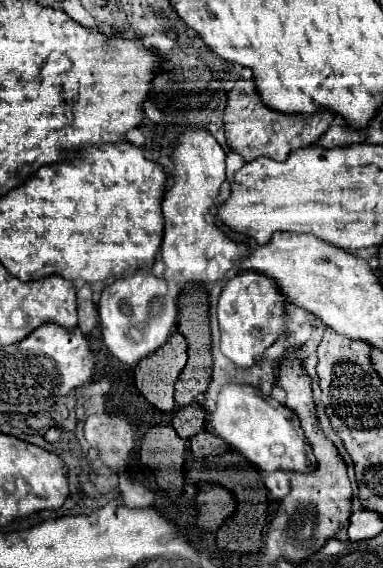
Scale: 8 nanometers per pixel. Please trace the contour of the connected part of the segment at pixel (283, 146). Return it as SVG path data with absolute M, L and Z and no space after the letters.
M239 79L235 87L229 91L227 107L225 107L225 137L231 151L239 153L245 161L253 161L257 157L269 157L275 161L285 161L289 153L301 147L315 145L319 137L329 129L331 125L331 113L319 111L313 115L285 115L279 111L273 111L263 105L263 101L257 97L255 83Z

